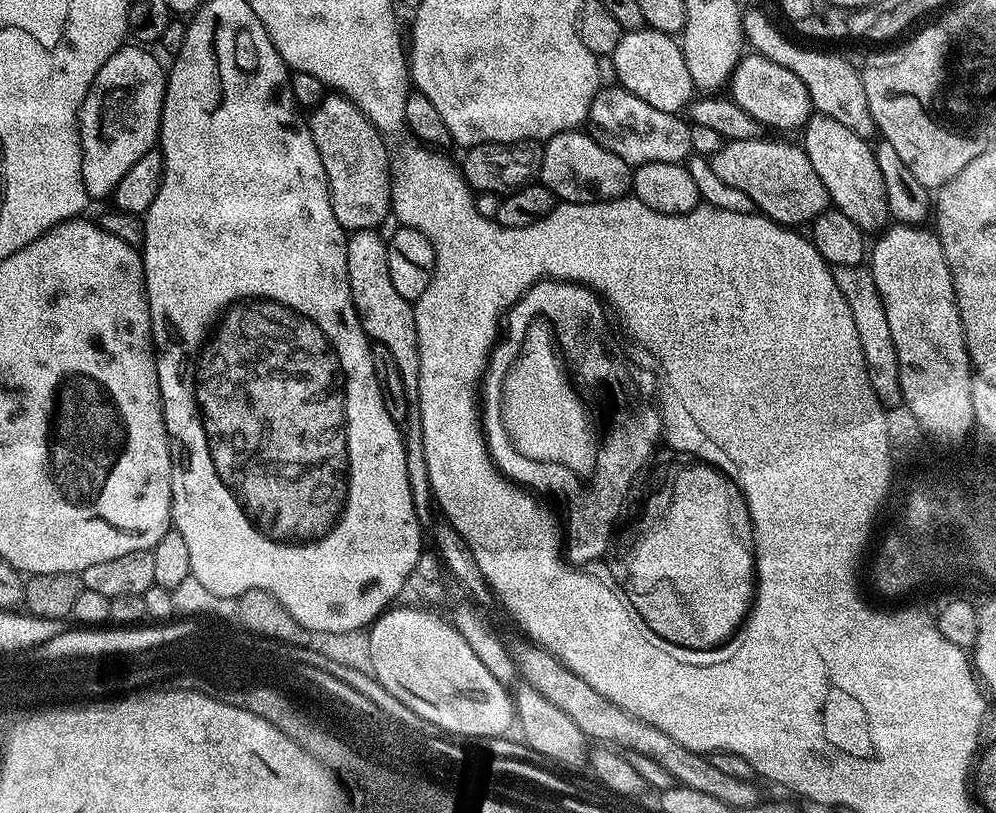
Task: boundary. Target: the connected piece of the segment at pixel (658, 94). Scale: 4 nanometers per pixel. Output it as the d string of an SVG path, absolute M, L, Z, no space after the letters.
M647 26L637 32L624 32L612 52L610 63L620 79L617 80L619 87L642 98L642 102L650 102L654 110L680 114L694 99L694 85L690 70L686 70L683 47L672 40L675 39L669 33L659 32Z

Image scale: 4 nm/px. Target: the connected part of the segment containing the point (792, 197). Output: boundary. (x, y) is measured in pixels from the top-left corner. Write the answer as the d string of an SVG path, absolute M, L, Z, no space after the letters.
M764 139L727 141L710 157L715 174L722 178L722 182L752 198L757 209L776 223L785 226L811 225L814 217L830 207L822 178L818 178L810 158L799 143Z

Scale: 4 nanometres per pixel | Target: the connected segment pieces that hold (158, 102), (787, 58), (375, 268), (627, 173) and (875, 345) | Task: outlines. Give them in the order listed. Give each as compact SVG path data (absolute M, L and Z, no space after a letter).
M144 46L120 48L96 72L94 82L80 106L78 127L80 129L80 182L86 186L89 197L111 197L118 182L129 172L130 166L142 158L142 154L153 151L160 138L160 123L164 113L164 91L168 88L166 68L151 56Z
M745 11L742 16L744 35L751 51L764 56L770 62L778 62L778 66L786 66L786 70L794 70L798 78L806 86L812 99L813 109L819 115L834 118L834 122L842 122L846 130L854 130L854 134L865 138L877 135L876 123L870 114L870 102L866 102L866 90L861 69L855 68L848 60L840 56L831 56L828 52L815 52L812 48L799 48L792 40L787 40L766 17L760 12Z
M367 228L353 232L348 237L346 270L350 282L352 305L369 341L386 346L386 350L390 350L390 356L398 366L398 374L402 374L402 382L406 386L409 401L416 402L420 369L416 310L413 301L402 298L402 294L394 290L394 282L390 279L388 242L383 235L380 237L380 234L377 229Z
M587 131L559 132L543 141L542 147L544 153L538 180L556 195L557 201L566 204L597 204L619 200L632 192L633 165L618 158L618 154L606 150Z
M864 264L835 266L834 282L838 282L838 290L842 290L842 298L846 298L846 306L850 306L850 314L854 314L854 326L858 329L858 342L862 342L862 354L866 358L870 386L874 386L874 394L878 394L878 402L882 402L888 410L901 407L904 404L904 395L900 385L898 350L894 350L894 338L890 335L890 322L886 322L886 306L882 306L878 286L874 286L871 267Z

